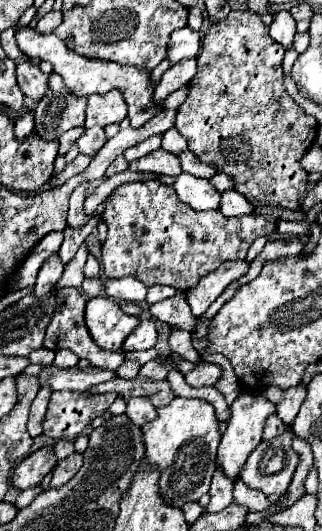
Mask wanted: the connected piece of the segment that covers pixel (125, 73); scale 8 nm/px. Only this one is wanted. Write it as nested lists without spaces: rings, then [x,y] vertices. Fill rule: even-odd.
[[[16,26],[16,42],[18,48],[28,56],[28,58],[40,58],[52,64],[54,72],[58,76],[62,76],[66,88],[74,94],[74,96],[90,96],[90,94],[104,94],[110,90],[120,90],[124,92],[126,104],[128,104],[128,118],[130,118],[130,126],[132,128],[140,128],[142,124],[146,124],[160,108],[156,108],[152,104],[152,88],[148,82],[150,72],[132,68],[132,66],[118,66],[112,62],[102,62],[102,60],[92,60],[92,58],[84,58],[76,52],[72,52],[70,48],[66,48],[66,44],[62,44],[62,40],[58,36],[44,36],[38,34],[32,28],[20,28]]]

